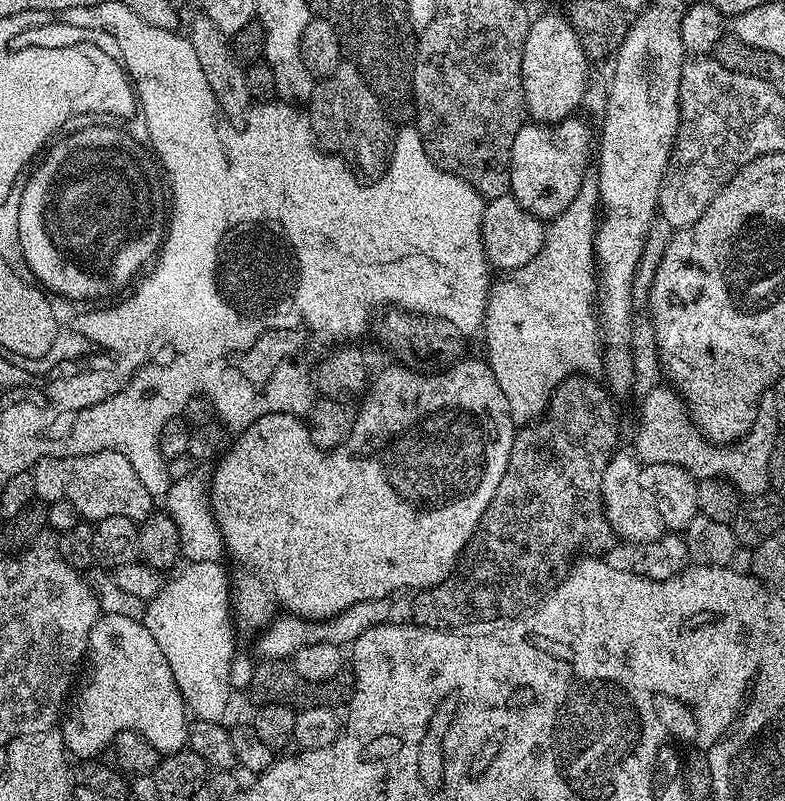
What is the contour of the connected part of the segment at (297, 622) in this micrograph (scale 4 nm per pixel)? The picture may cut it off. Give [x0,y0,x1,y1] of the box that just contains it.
[259,599,393,661]

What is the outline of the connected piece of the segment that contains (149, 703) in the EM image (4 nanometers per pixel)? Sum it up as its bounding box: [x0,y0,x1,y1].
[64,614,190,761]

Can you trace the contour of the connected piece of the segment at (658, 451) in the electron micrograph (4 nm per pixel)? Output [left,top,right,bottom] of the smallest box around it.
[634,386,721,481]

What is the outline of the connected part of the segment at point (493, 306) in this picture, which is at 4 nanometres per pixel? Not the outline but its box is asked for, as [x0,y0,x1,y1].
[482,179,602,426]

